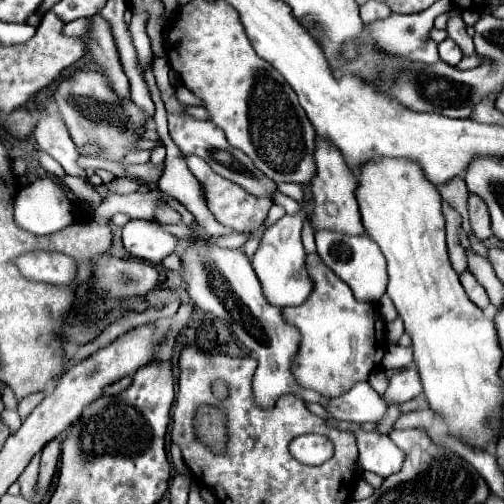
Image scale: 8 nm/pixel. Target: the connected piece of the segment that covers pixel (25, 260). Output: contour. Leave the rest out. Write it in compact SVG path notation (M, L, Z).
M33 251L19 257L21 273L31 281L43 281L51 285L69 285L75 279L75 261L63 253Z

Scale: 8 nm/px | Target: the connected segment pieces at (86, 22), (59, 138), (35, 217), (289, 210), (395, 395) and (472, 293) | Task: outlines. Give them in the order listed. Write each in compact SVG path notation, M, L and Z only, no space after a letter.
M85 17L81 21L71 21L65 25L65 35L73 35L73 37L83 37L91 27L91 19Z
M41 113L37 127L35 127L35 141L45 153L49 153L55 161L61 163L61 167L65 169L67 175L77 175L77 177L89 179L87 173L77 163L79 151L71 139L69 131L57 117L53 117L49 113Z
M43 177L43 179L37 179L33 181L31 185L23 187L15 199L15 223L23 229L23 231L29 231L33 235L51 235L51 233L57 233L61 229L65 229L67 225L75 223L77 219L77 209L73 207L73 201L67 197L65 189L49 179L49 177Z
M276 191L273 196L274 203L281 205L287 214L295 214L300 210L300 204L292 198Z
M415 367L397 371L391 381L389 381L389 389L385 391L383 399L387 403L405 403L417 395L421 395L423 387L421 387L421 379L417 375Z
M463 271L463 273L459 275L459 281L461 281L461 285L463 285L467 297L469 297L477 307L485 309L485 307L489 305L489 299L487 299L485 289L477 283L477 279L473 279L473 275L471 275L469 271Z

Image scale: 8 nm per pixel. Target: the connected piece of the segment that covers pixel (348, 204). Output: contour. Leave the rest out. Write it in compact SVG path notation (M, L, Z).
M315 139L315 153L313 153L313 161L317 167L317 173L311 179L311 193L313 193L313 217L311 227L313 229L331 229L331 231L341 231L347 235L359 235L365 233L363 225L361 225L361 215L359 215L359 207L355 201L355 187L357 181L353 177L353 173L349 171L349 167L345 167L345 159L341 155L341 151L337 151L337 147L333 147L329 143L329 139Z

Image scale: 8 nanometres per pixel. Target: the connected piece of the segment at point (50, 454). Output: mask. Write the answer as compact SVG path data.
M67 433L51 440L41 451L41 469L39 469L39 491L47 491L51 485L51 479L57 469L57 461L61 455L61 443L65 441Z

